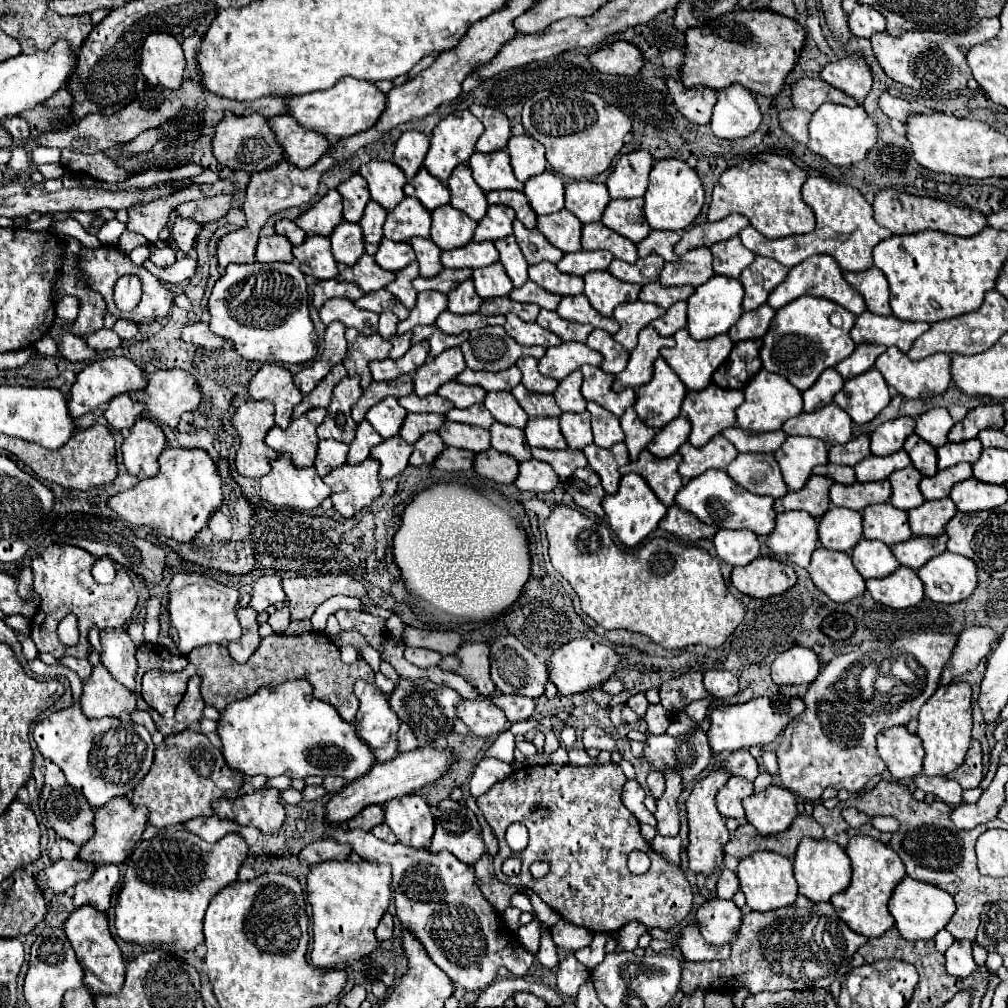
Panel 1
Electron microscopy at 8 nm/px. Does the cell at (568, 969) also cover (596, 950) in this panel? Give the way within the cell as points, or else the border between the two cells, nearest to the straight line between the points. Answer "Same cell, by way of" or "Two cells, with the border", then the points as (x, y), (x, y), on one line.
Two cells, with the border (575, 954), (576, 957), (579, 959), (579, 962), (582, 962), (587, 967), (587, 970), (590, 970), (591, 972)

